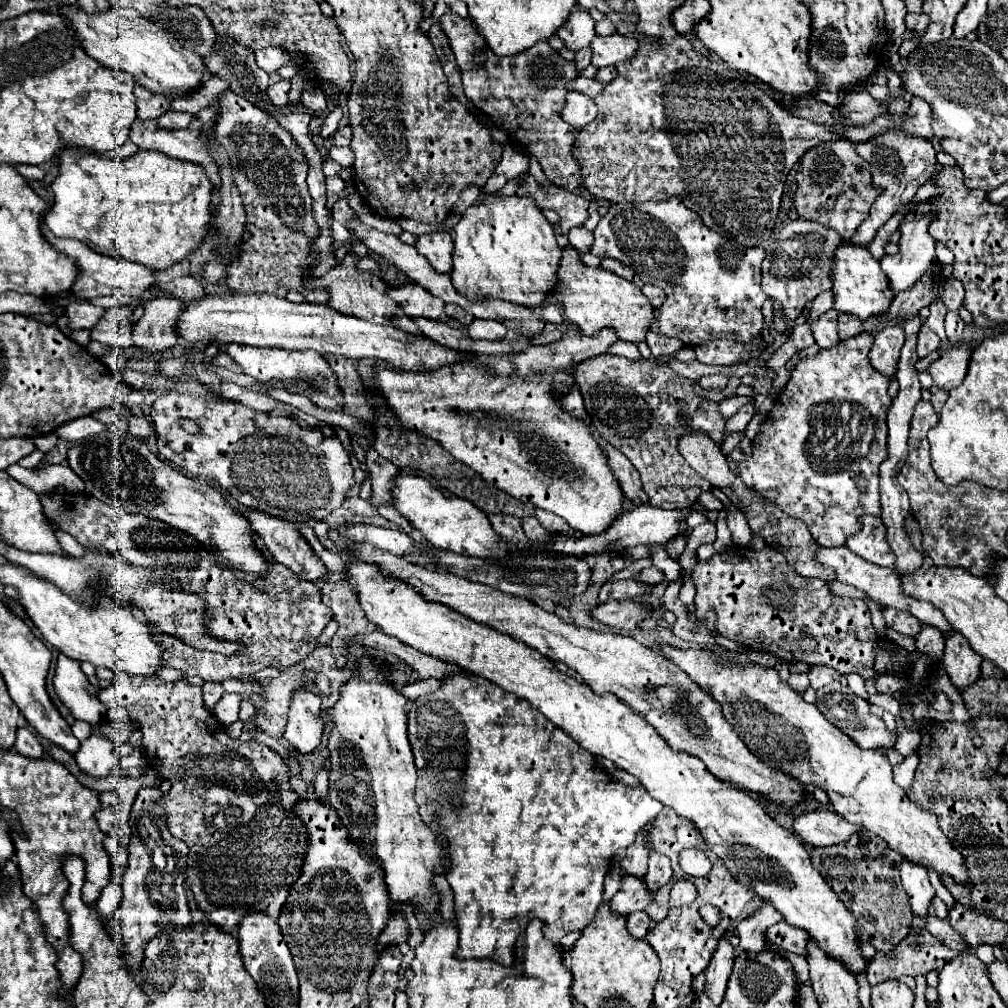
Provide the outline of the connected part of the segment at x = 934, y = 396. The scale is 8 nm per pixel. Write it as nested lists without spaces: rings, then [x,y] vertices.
[[[932,386],[930,388],[930,392],[931,392],[930,402],[932,403],[934,410],[936,410],[936,412],[940,412],[946,400],[948,399],[949,394],[947,391],[941,390],[935,386]]]

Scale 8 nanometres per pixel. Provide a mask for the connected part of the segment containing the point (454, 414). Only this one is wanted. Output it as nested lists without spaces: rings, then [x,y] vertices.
[[[572,328],[562,340],[548,346],[530,346],[520,354],[476,356],[464,364],[438,368],[438,372],[394,372],[376,366],[374,384],[378,386],[378,396],[386,400],[388,408],[406,428],[414,428],[440,442],[456,460],[474,468],[486,482],[522,502],[530,502],[536,508],[562,516],[584,536],[602,534],[624,512],[622,504],[626,498],[608,466],[606,454],[588,426],[580,418],[572,416],[558,398],[572,390],[576,382],[574,368],[588,358],[604,354],[616,340],[614,330],[610,328],[604,328],[594,338],[582,336],[580,330]]]

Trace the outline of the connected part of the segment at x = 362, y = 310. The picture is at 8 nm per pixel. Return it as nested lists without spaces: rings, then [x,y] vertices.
[[[348,254],[340,266],[332,268],[326,276],[322,278],[314,278],[308,276],[304,278],[304,286],[309,290],[316,288],[326,288],[330,294],[330,308],[346,314],[346,316],[356,316],[362,320],[370,320],[374,324],[390,324],[390,318],[400,314],[400,306],[388,298],[388,286],[386,282],[382,282],[382,278],[370,274],[370,272],[360,272],[354,264],[356,264],[358,256],[356,254]]]

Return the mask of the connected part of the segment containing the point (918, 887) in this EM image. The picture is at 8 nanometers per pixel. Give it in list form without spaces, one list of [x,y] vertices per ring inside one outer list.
[[[904,860],[900,866],[900,872],[902,872],[902,886],[908,894],[908,904],[914,912],[914,920],[910,924],[910,934],[918,936],[926,928],[928,906],[930,906],[930,900],[936,896],[936,890],[932,888],[932,884],[928,880],[926,868]]]

